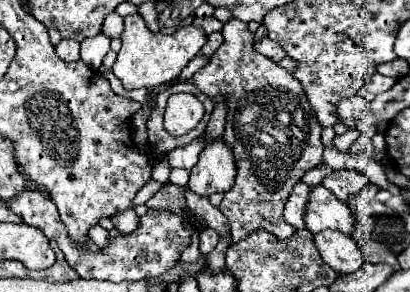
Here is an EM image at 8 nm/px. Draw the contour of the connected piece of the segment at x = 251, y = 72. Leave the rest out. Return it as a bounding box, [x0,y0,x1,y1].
[193,19,321,243]

